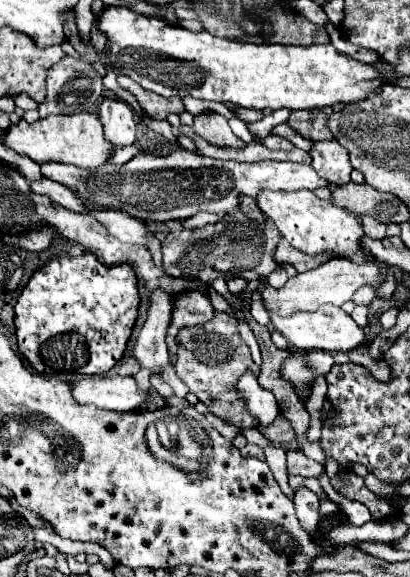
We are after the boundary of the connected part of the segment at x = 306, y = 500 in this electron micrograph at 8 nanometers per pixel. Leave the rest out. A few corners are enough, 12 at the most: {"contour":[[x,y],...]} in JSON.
{"contour":[[299,486],[293,502],[301,526],[313,534],[319,524],[319,498]]}

